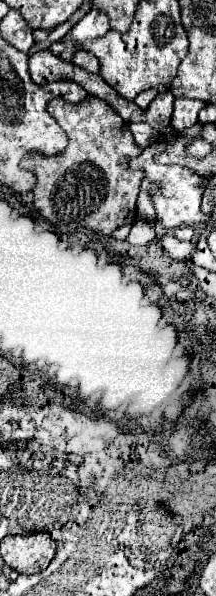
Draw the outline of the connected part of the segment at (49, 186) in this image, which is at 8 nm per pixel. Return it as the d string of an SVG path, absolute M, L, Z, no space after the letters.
M85 97L81 103L53 99L47 103L47 111L67 133L69 145L57 155L45 157L33 151L21 161L21 167L37 177L33 187L35 209L61 231L81 225L89 231L111 235L115 229L131 225L137 219L135 203L145 175L129 167L129 161L143 149L133 141L127 123L97 97Z

